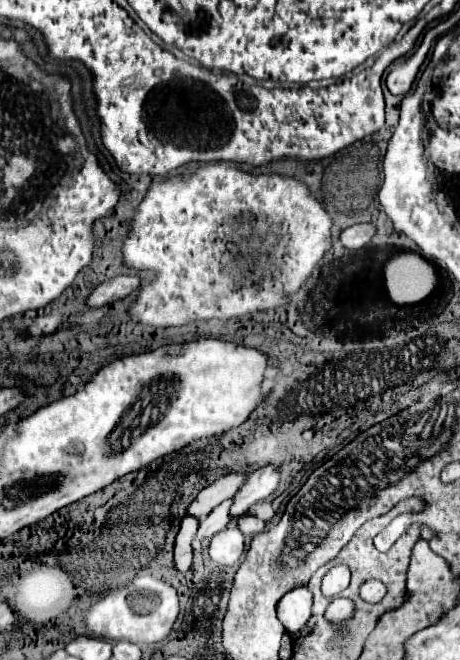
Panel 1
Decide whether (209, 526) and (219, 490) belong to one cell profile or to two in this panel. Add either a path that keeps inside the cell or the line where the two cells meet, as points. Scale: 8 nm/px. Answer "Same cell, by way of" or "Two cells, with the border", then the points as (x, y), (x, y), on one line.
Two cells, with the border (201, 519), (206, 518), (216, 507), (218, 507), (218, 505), (220, 505), (220, 503), (233, 499)

